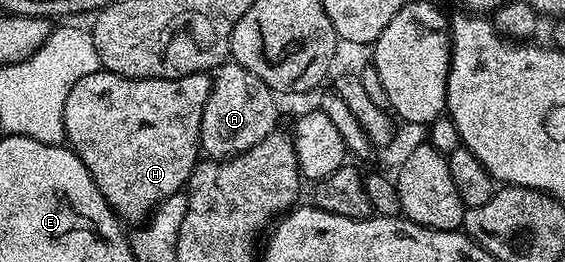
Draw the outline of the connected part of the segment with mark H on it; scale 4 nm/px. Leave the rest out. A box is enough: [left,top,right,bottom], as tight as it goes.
[65,68,212,223]

